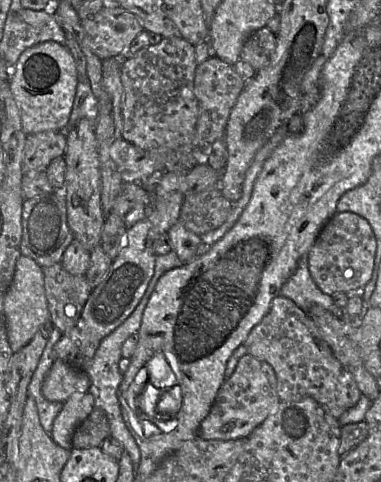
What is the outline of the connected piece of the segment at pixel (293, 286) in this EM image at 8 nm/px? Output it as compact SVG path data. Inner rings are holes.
M307 255L300 258L295 272L282 286L280 294L291 299L306 312L313 305L319 305L336 317L348 318L344 309L338 307L332 296L322 292L313 280Z

